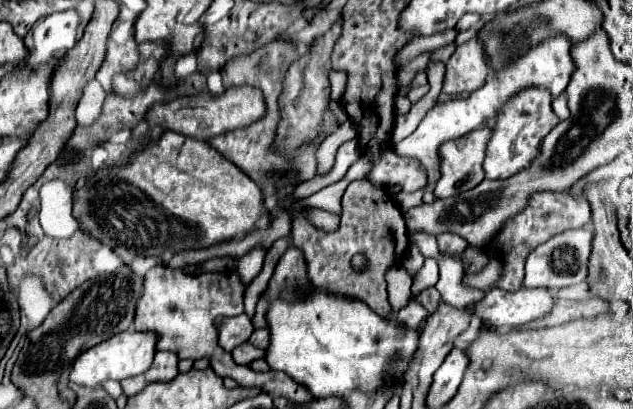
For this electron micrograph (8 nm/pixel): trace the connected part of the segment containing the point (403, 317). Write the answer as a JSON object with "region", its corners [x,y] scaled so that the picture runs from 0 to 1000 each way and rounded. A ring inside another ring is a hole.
{"region":[[[652,731],[652,736],[643,741],[640,756],[633,756],[633,760],[627,765],[624,780],[637,785],[637,795],[643,795],[646,804],[662,804],[662,809],[665,809],[665,804],[668,804],[668,790],[671,790],[675,775],[678,775],[675,756],[671,756],[668,746],[662,746],[662,741]]]}

